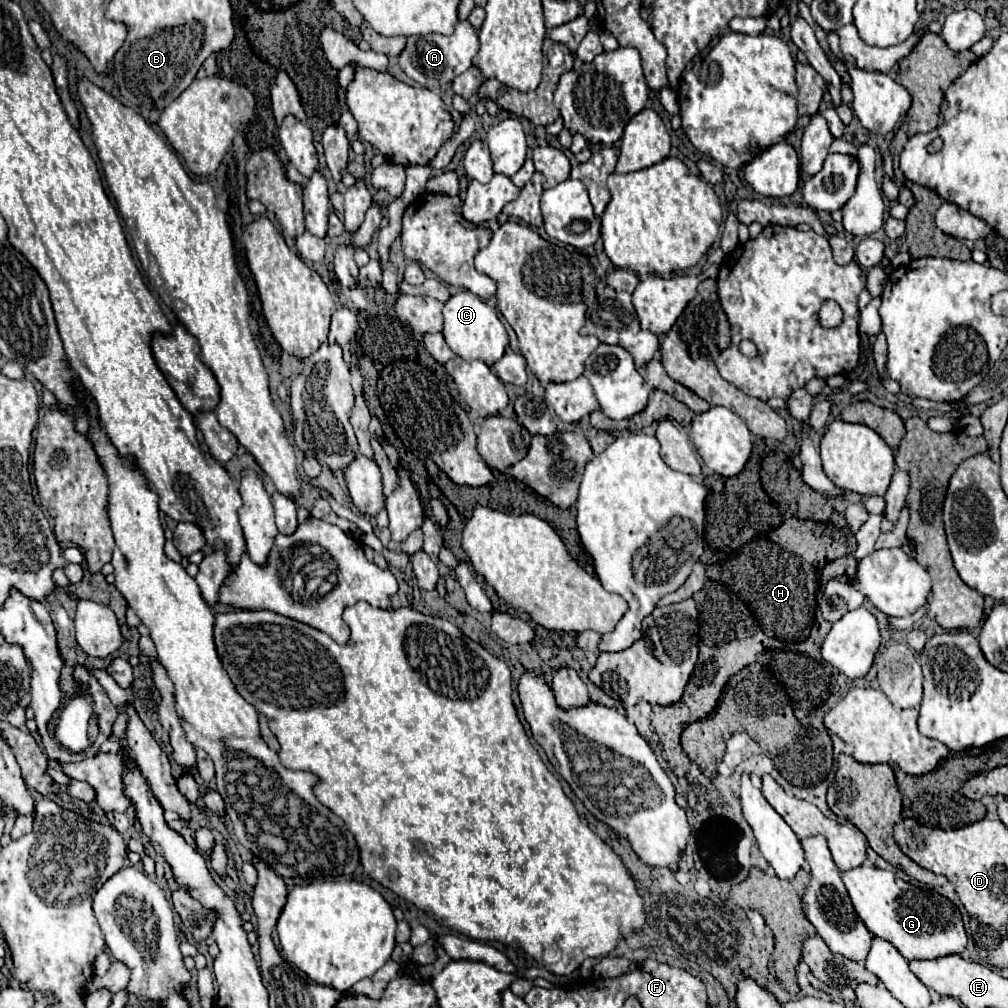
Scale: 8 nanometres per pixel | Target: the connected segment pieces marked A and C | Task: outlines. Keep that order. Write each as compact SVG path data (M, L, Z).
M458 21L452 35L428 35L428 37L408 37L408 45L400 53L402 71L424 87L448 85L460 73L472 67L472 59L478 53L478 35L468 21Z
M458 291L454 293L446 303L444 303L444 339L448 347L460 355L462 359L480 359L486 365L496 363L502 355L504 349L508 347L508 333L498 319L496 311L486 305L478 295L470 291Z

